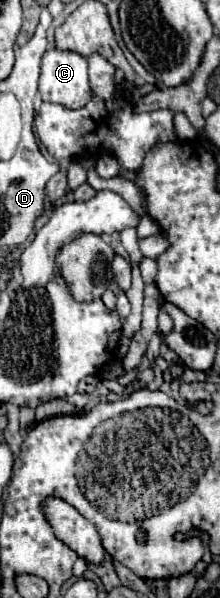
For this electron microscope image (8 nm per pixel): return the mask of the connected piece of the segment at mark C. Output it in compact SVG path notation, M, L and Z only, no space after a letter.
M50 45L42 57L38 91L42 101L58 103L66 109L82 109L94 97L86 59L78 53L58 51Z

